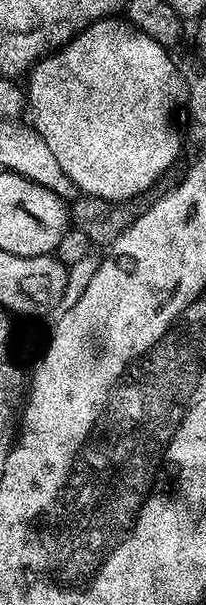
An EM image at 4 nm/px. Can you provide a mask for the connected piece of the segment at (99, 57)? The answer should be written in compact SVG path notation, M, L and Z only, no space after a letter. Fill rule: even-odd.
M110 17L100 19L90 23L68 43L57 48L56 51L38 59L28 72L29 87L27 86L27 119L46 141L47 149L51 149L51 154L55 156L55 161L59 161L63 173L75 181L75 185L82 193L103 197L110 201L128 201L150 190L160 180L161 174L173 163L178 162L181 151L181 135L177 132L177 127L173 124L173 114L177 111L177 106L182 106L187 95L187 79L181 76L179 68L173 64L170 52L159 41L151 41L147 33L143 33L135 24L126 21L121 17Z

